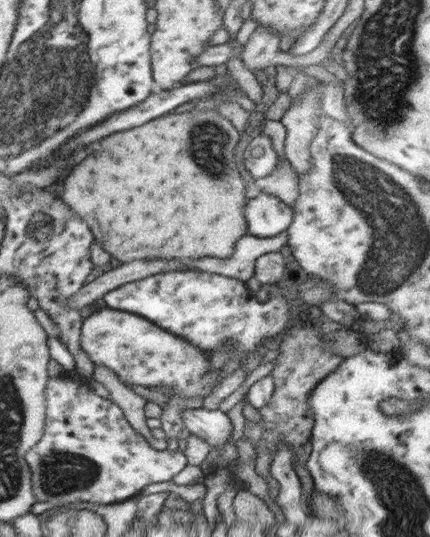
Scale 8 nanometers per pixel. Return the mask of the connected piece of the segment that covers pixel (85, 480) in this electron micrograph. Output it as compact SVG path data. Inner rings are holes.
M68 374L47 379L43 437L25 454L32 474L32 490L38 502L49 501L53 505L62 502L65 506L78 506L85 501L103 505L122 502L140 494L151 484L173 480L188 465L181 451L155 449L150 440L133 429L123 411L111 399L103 399L89 390L89 380Z

